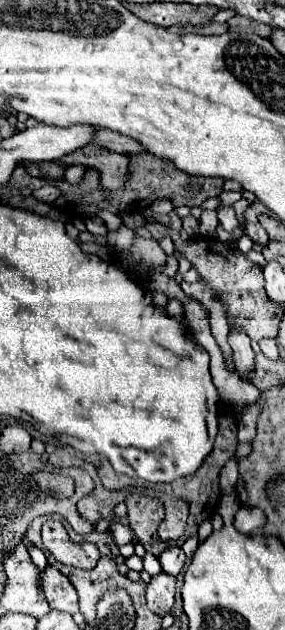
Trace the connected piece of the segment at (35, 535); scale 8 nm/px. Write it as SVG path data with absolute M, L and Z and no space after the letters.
M37 517L34 519L34 523L30 525L28 533L26 533L26 537L28 537L28 539L30 539L30 541L36 545L36 547L40 547L42 551L45 551L45 548L41 538L41 527L47 519L48 517Z

